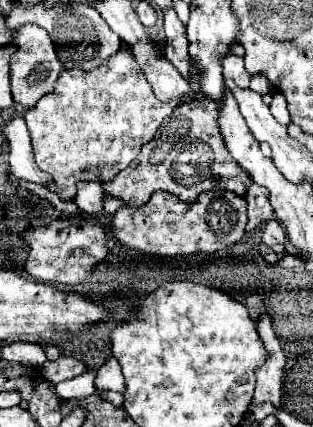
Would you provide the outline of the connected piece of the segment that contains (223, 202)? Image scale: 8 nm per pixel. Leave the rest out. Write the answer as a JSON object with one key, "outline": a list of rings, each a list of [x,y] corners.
{"outline":[[[210,189],[198,195],[194,203],[184,203],[168,191],[156,191],[140,209],[120,207],[110,219],[112,237],[139,253],[158,257],[176,257],[192,253],[216,253],[238,243],[244,237],[246,199],[238,193]]]}

